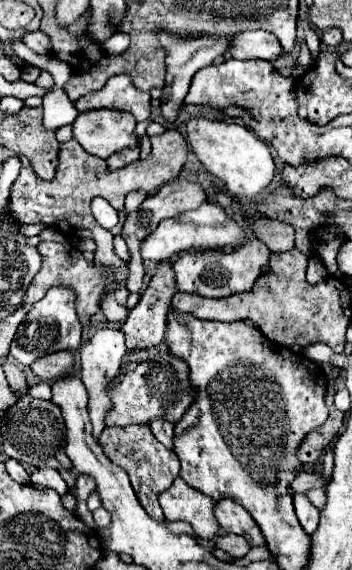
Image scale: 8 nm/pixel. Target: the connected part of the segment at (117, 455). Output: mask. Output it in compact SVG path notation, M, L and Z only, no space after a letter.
M127 425L127 427L105 427L103 433L99 435L99 443L105 449L107 457L111 461L115 461L117 465L121 465L131 479L131 485L135 489L135 495L141 503L141 507L153 517L153 519L163 519L161 507L159 507L159 493L169 489L171 483L175 481L175 477L179 475L179 459L175 457L175 453L171 453L171 449L165 449L163 445L159 445L157 439L151 439L147 435L153 435L149 425Z

